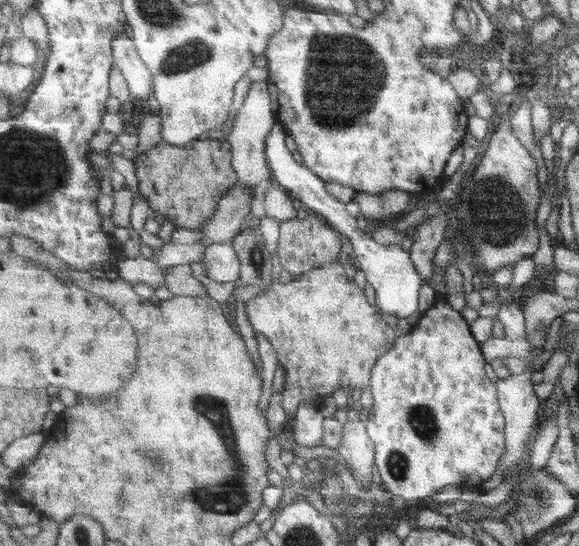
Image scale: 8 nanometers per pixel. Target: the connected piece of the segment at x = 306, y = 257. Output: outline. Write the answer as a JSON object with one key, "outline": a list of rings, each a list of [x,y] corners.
{"outline":[[[311,213],[305,219],[290,219],[280,224],[278,257],[282,267],[294,277],[302,277],[317,267],[332,264],[340,259],[346,238],[319,215]]]}

